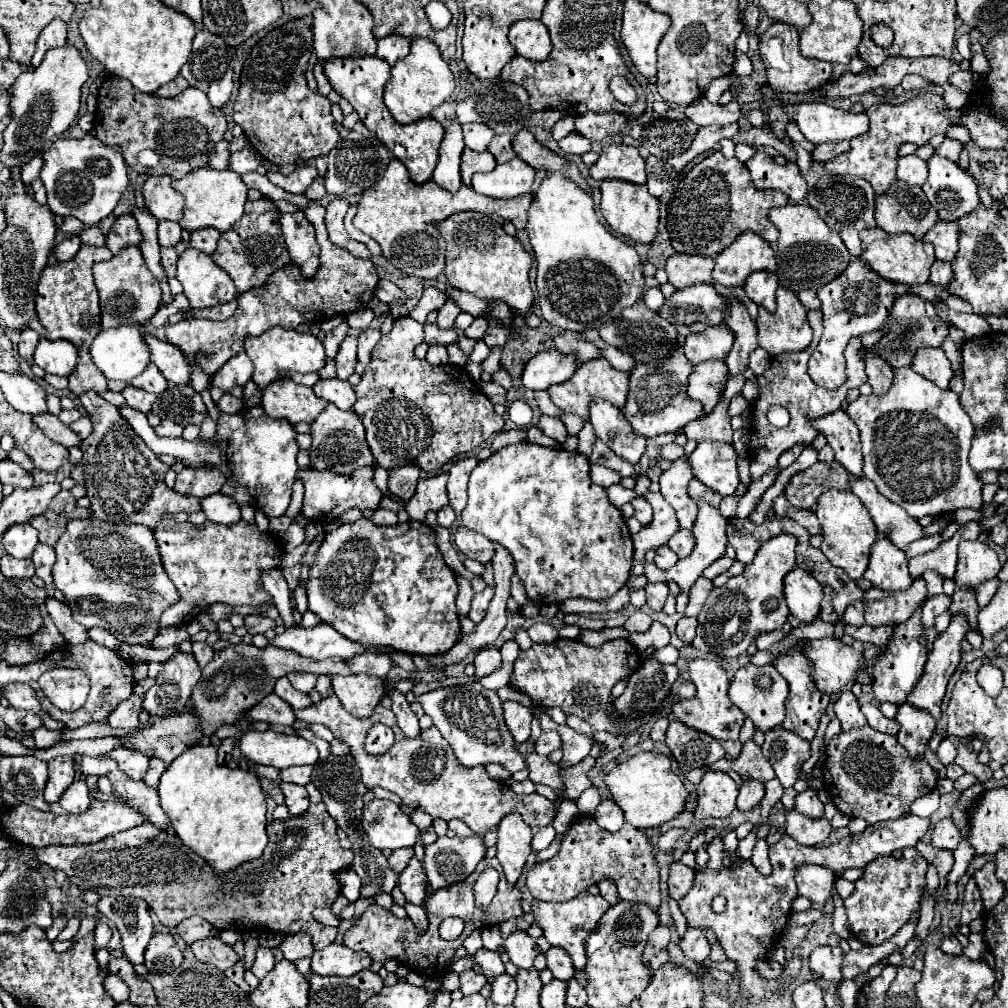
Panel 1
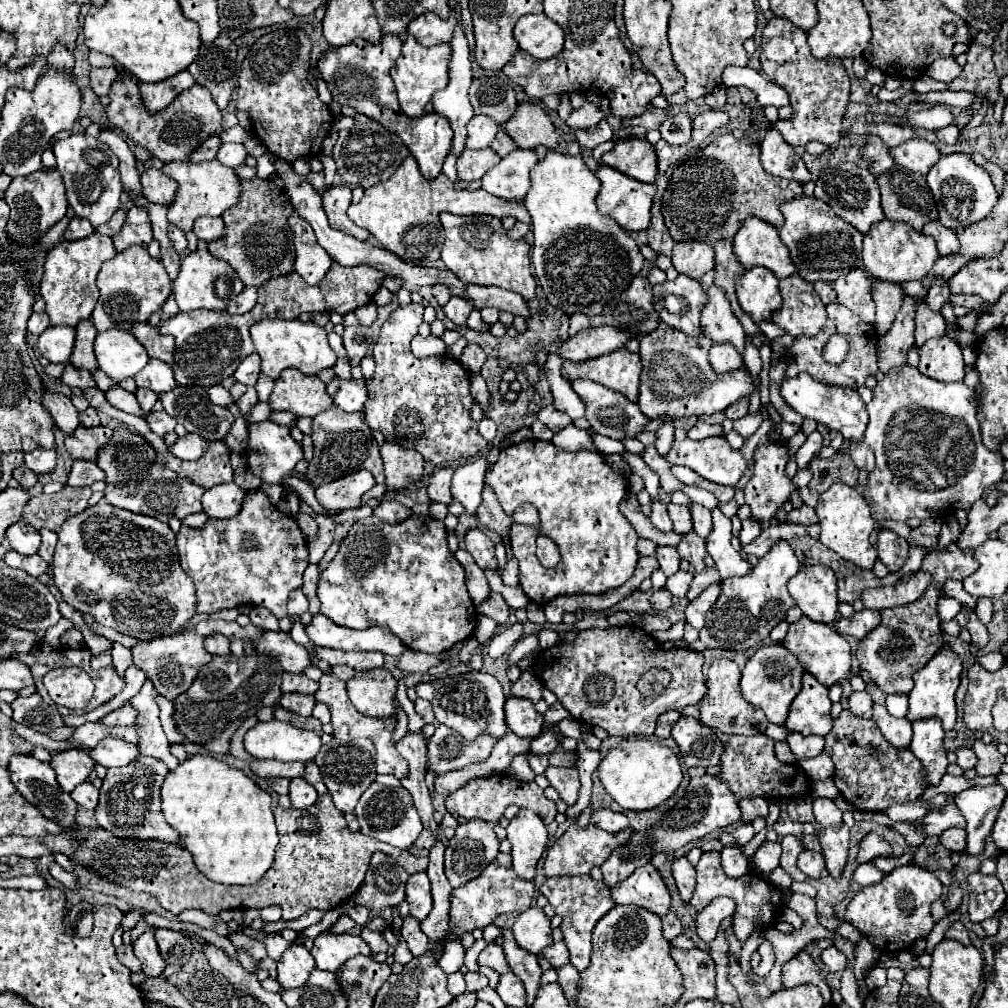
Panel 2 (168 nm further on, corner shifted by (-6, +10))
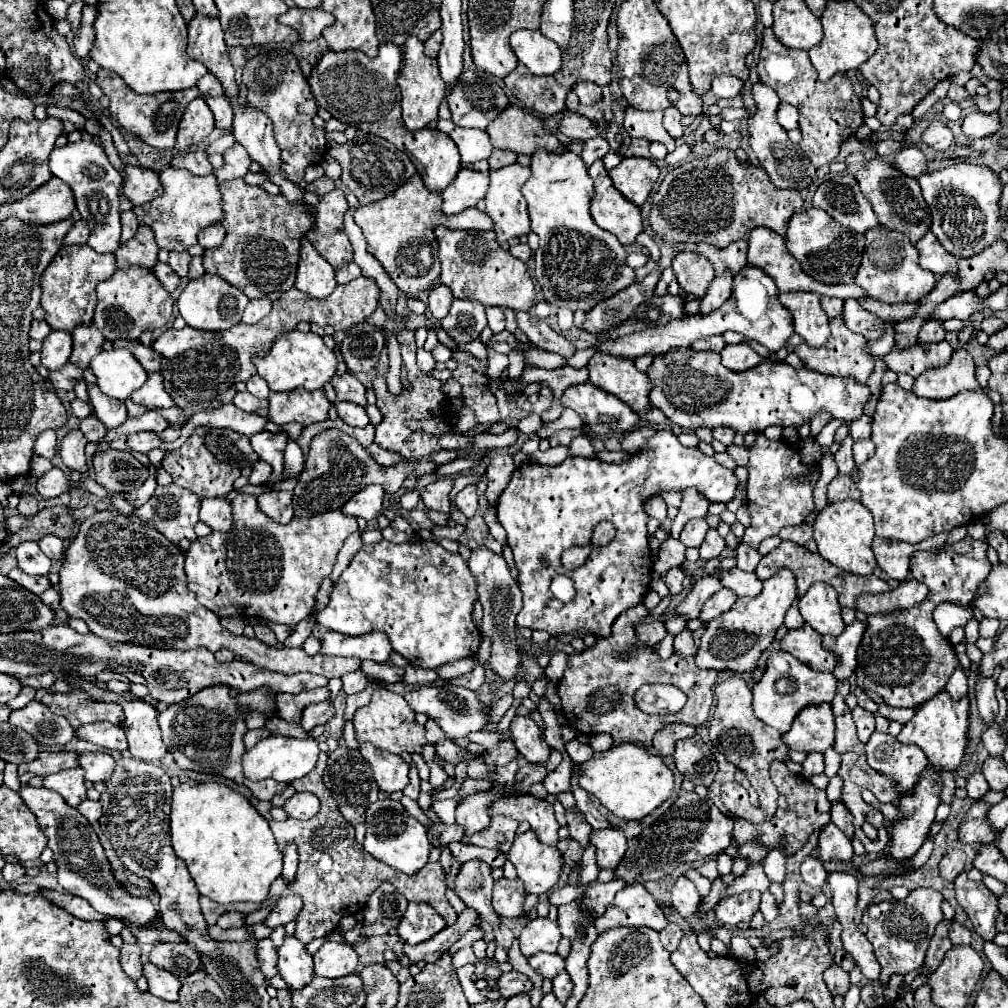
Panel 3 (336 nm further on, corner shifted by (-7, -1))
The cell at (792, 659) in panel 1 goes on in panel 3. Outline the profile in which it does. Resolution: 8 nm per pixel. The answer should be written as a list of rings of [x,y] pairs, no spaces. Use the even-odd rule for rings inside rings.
[[[829,703],[805,707],[793,721],[791,729],[783,735],[787,747],[803,753],[819,751],[825,753],[833,747],[835,723]]]

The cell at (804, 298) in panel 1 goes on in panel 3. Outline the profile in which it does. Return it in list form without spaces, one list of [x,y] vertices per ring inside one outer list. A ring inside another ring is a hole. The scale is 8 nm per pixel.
[[[821,297],[821,307],[829,317],[837,317],[843,311],[843,301],[837,297]]]

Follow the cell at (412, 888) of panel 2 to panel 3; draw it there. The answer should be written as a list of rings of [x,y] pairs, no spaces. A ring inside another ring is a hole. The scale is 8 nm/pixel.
[[[411,901],[397,927],[397,933],[401,935],[403,941],[417,945],[421,941],[427,941],[435,933],[439,933],[443,927],[445,927],[445,921],[435,911],[433,905]]]

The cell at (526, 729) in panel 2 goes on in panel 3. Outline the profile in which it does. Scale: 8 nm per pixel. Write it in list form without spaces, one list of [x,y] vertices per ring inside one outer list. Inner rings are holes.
[[[515,715],[511,721],[511,737],[517,751],[531,763],[543,763],[549,757],[551,747],[545,743],[543,731],[531,717]]]

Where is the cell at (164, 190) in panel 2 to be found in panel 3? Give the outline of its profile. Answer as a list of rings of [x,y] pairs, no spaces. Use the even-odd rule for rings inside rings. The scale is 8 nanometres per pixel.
[[[125,163],[125,169],[127,169],[127,177],[123,181],[121,191],[133,205],[143,205],[143,203],[149,203],[155,197],[163,195],[161,181],[153,171],[135,167],[131,163]]]

